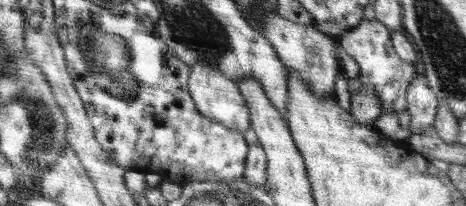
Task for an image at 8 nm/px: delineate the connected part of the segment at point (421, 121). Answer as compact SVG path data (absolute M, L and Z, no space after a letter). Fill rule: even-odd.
M415 75L407 87L406 109L411 116L409 133L420 134L427 126L433 126L437 113L438 99L431 91L424 75Z

